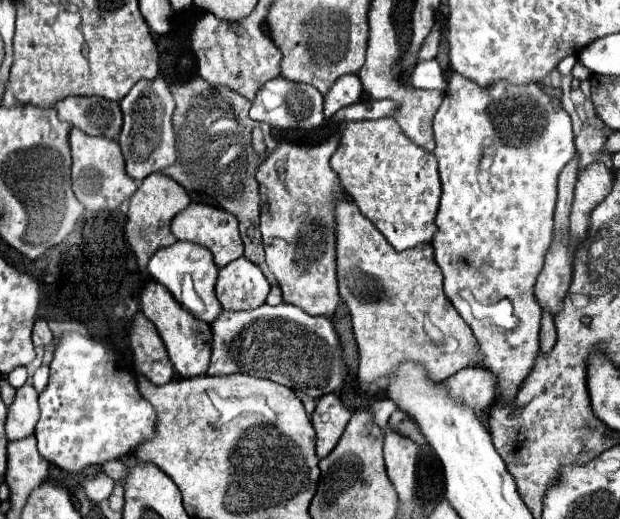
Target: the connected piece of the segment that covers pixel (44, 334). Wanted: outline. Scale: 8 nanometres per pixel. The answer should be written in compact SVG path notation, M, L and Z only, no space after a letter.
M36 320L34 332L32 332L32 342L34 342L34 346L48 346L52 342L52 332L50 332L46 320Z

